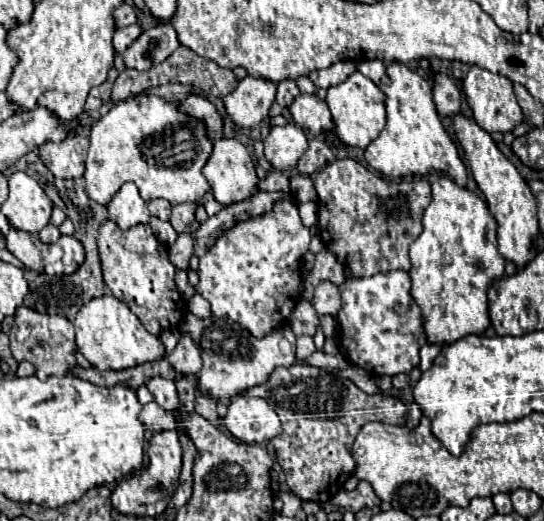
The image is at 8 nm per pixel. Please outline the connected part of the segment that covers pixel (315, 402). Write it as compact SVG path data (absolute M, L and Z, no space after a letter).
M293 364L291 368L277 368L267 382L261 386L255 386L247 390L247 396L261 396L269 400L269 404L275 408L275 412L281 418L283 432L271 440L277 462L281 464L287 486L289 490L301 498L301 500L311 500L311 502L329 502L339 490L343 490L345 480L355 472L355 460L351 456L351 446L355 442L357 432L361 430L363 424L379 420L383 424L395 424L403 426L407 422L407 406L387 394L365 394L363 390L355 388L355 384L347 378L341 378L341 392L339 392L339 378L329 374L323 368L315 368L309 364Z

